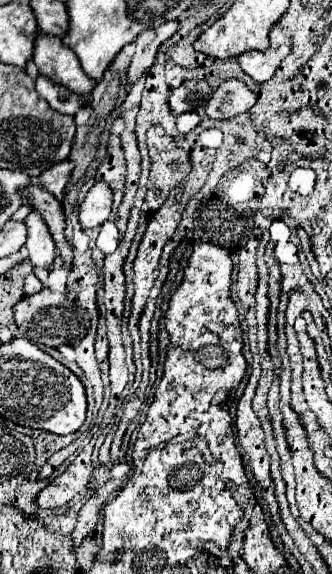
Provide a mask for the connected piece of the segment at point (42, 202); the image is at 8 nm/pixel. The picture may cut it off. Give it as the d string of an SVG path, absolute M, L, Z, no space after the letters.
M23 186L23 190L19 190L19 194L23 194L23 198L29 200L31 208L43 218L43 222L47 224L55 244L57 244L57 250L61 254L61 258L65 260L65 266L71 264L71 258L73 258L73 248L67 244L65 240L65 234L63 234L63 228L65 228L65 212L61 208L61 204L53 198L53 194L41 190L39 186Z

